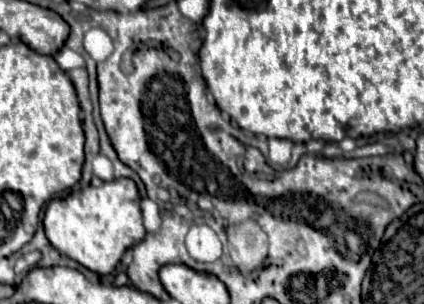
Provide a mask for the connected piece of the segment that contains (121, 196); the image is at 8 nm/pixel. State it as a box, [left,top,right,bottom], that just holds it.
[42,179,146,275]

